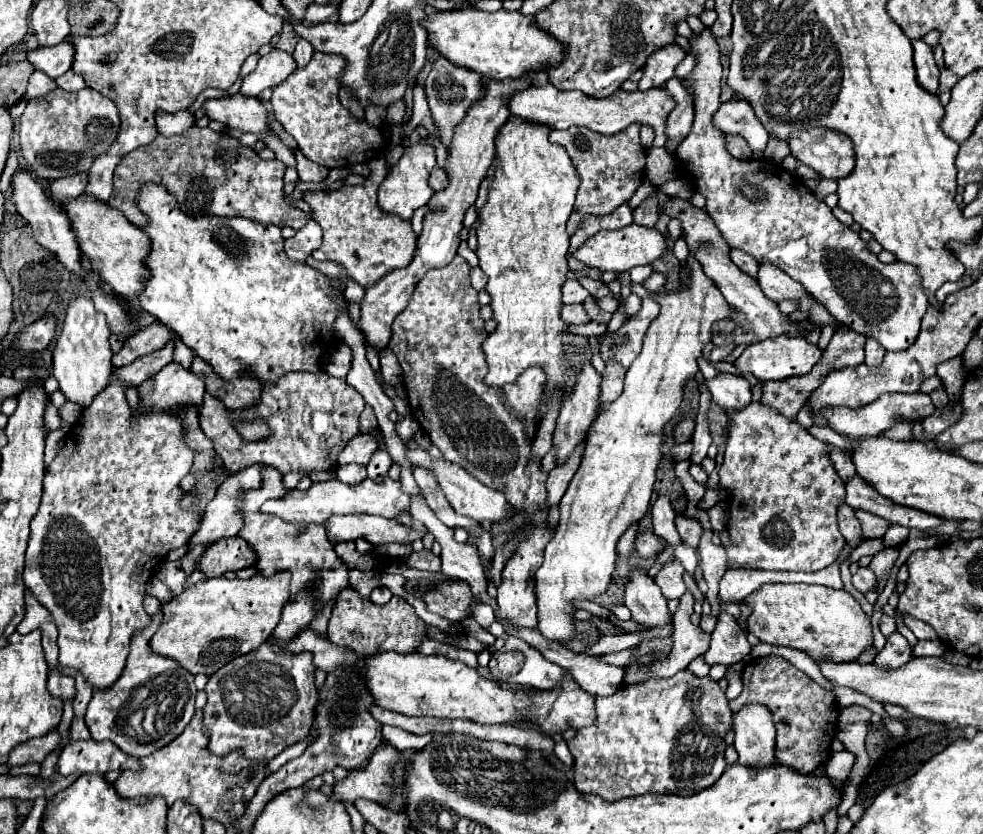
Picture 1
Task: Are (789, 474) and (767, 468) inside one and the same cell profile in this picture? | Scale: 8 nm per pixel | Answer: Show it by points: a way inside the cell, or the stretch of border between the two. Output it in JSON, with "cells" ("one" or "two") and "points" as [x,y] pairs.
{"cells":"one","points":[[776,473]]}

